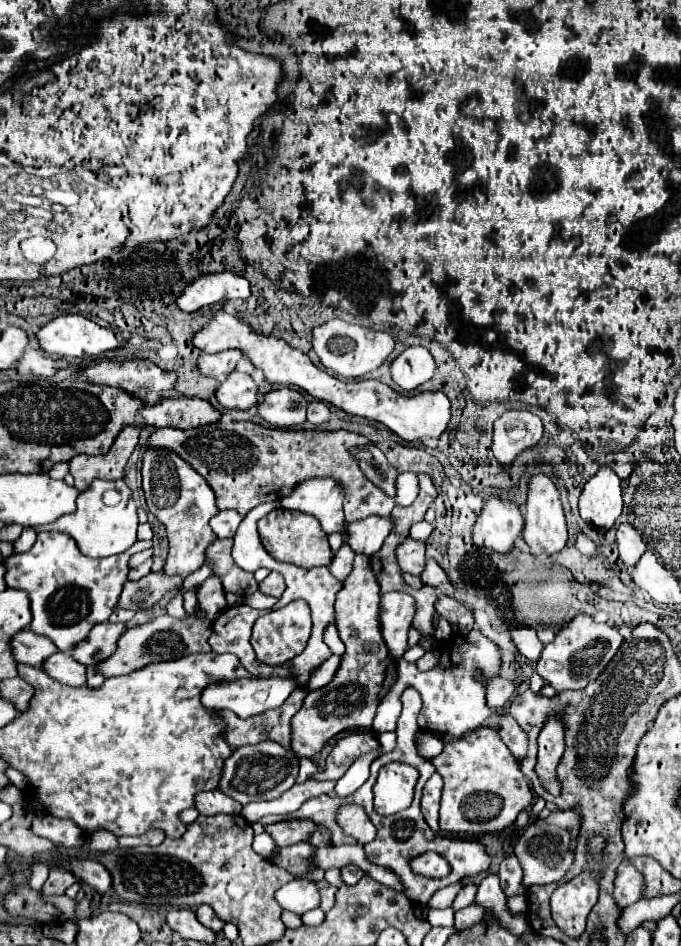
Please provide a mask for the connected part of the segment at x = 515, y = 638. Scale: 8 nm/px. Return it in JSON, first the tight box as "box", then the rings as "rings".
{"box":[510,626,544,660],"rings":[[[532,626],[510,628],[510,636],[512,636],[512,642],[516,644],[516,648],[520,650],[522,656],[526,656],[528,660],[538,660],[540,658],[540,652],[542,652],[544,644],[538,640],[536,628],[532,628]]]}

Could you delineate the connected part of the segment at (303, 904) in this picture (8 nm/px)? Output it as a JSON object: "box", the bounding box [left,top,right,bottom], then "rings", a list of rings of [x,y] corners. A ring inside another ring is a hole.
{"box":[276,878,320,914],"rings":[[[296,878],[284,884],[276,892],[276,900],[284,910],[290,910],[294,914],[304,914],[320,904],[320,894],[318,894],[316,882]]]}

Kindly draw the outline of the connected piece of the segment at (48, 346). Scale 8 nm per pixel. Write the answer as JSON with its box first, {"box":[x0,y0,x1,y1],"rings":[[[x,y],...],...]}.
{"box":[36,314,120,358],"rings":[[[64,314],[46,322],[36,332],[36,340],[46,354],[80,358],[98,356],[120,346],[110,328],[102,328],[80,314]]]}

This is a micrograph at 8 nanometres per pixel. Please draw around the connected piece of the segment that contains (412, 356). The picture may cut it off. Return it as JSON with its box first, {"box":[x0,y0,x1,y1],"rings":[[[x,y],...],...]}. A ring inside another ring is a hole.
{"box":[390,346,436,392],"rings":[[[406,346],[390,364],[392,380],[404,392],[410,392],[420,384],[428,382],[434,370],[436,370],[436,362],[424,346]]]}

